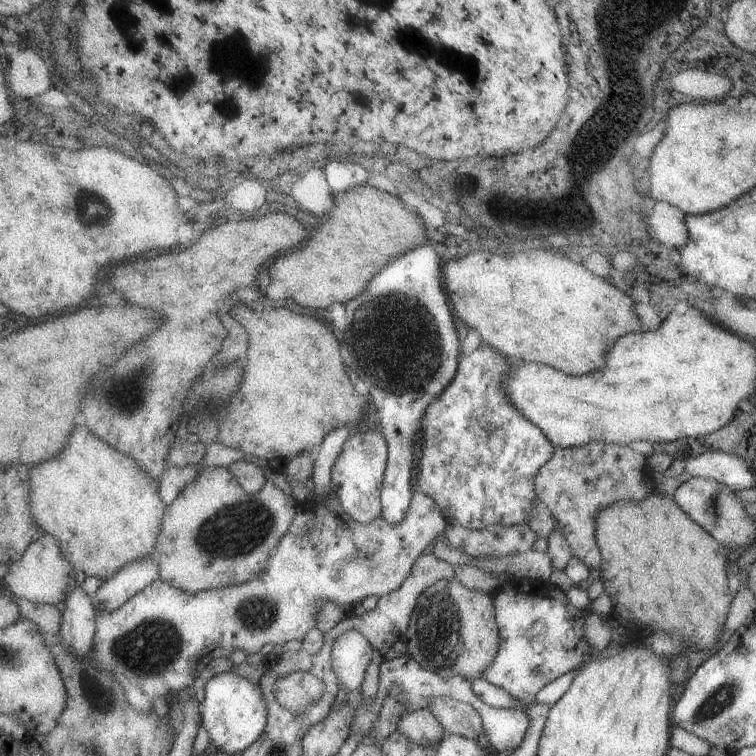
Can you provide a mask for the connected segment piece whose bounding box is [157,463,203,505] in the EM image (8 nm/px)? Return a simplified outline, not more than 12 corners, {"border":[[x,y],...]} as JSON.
{"border":[[201,463],[183,467],[167,465],[157,481],[164,505],[191,484]]}

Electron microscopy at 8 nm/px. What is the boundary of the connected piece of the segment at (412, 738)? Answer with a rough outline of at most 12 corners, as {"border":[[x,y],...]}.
{"border":[[426,708],[403,714],[397,732],[433,746],[445,732]]}

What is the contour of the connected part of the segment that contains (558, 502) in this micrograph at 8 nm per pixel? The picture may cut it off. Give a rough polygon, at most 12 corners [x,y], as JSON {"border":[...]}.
{"border":[[628,445],[555,446],[535,475],[569,552],[600,568],[595,514],[658,489]]}

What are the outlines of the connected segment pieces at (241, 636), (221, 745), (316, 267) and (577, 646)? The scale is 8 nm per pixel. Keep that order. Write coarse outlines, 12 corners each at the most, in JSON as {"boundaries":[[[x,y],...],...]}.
{"boundaries":[[[298,507],[265,570],[193,594],[157,579],[96,610],[93,662],[137,712],[234,650],[301,641],[321,602],[395,590],[443,536]],[[232,670],[203,687],[208,742],[237,754],[259,738],[258,682]],[[363,183],[307,248],[269,264],[303,308],[344,305],[428,242],[421,216]],[[506,580],[481,677],[521,707],[592,658],[588,612],[560,588]]]}

